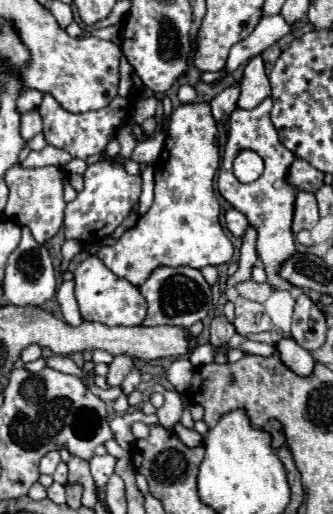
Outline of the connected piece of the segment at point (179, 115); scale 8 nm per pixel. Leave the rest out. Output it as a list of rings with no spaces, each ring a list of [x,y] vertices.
[[[210,101],[180,105],[172,111],[168,139],[158,157],[164,163],[154,165],[156,187],[152,207],[114,245],[102,245],[98,251],[98,257],[112,273],[140,287],[158,267],[202,269],[232,259],[234,249],[222,231],[220,205],[212,185],[220,161],[216,133],[218,127],[210,111]]]

